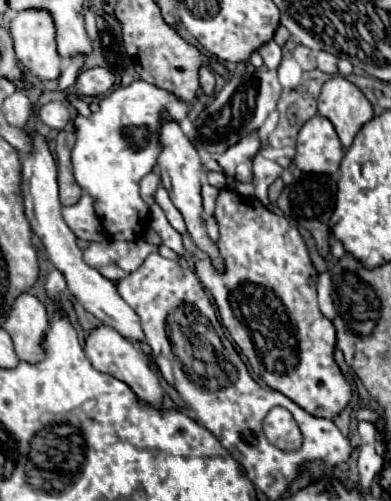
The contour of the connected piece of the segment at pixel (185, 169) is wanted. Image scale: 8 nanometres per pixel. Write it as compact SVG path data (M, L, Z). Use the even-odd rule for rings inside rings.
M166 120L160 128L160 156L158 156L158 168L160 168L160 176L162 176L162 186L168 190L174 206L182 212L186 228L192 236L192 240L196 242L196 246L206 252L214 266L222 268L222 260L218 258L218 248L216 244L206 236L206 226L202 220L202 198L200 198L200 184L202 184L202 162L200 162L200 154L196 152L194 144L188 140L188 136L182 132L180 124L174 120Z

